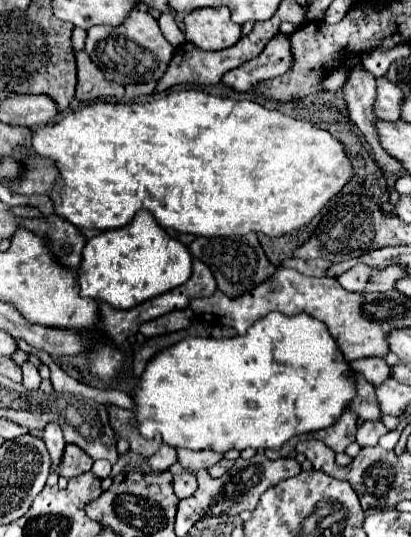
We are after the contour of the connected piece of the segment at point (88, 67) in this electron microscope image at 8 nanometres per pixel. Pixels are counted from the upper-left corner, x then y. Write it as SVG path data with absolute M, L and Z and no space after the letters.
M75 51L77 61L77 91L75 97L79 101L93 101L97 97L123 97L123 85L111 83L105 79L103 71L91 63L85 51Z

